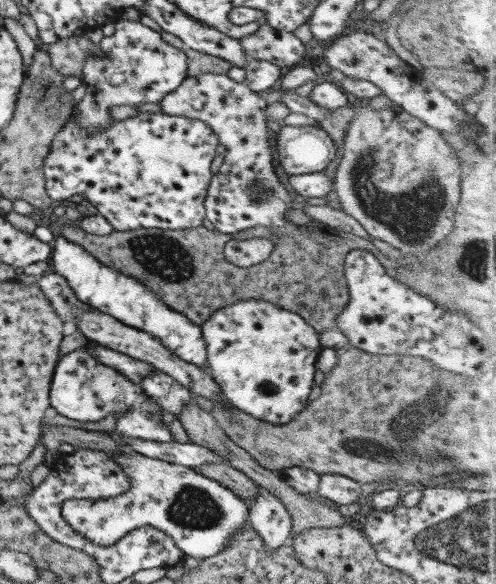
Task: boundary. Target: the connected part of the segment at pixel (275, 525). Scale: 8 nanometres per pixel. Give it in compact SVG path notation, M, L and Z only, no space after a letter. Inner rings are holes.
M258 486L258 497L244 501L249 507L249 523L263 539L264 549L268 553L289 542L291 515L279 497Z

